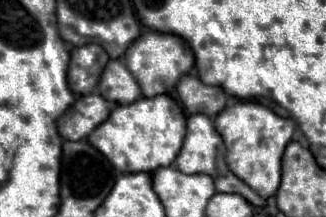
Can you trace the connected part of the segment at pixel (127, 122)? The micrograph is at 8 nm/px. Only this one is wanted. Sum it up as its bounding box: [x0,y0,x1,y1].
[89,94,185,174]

